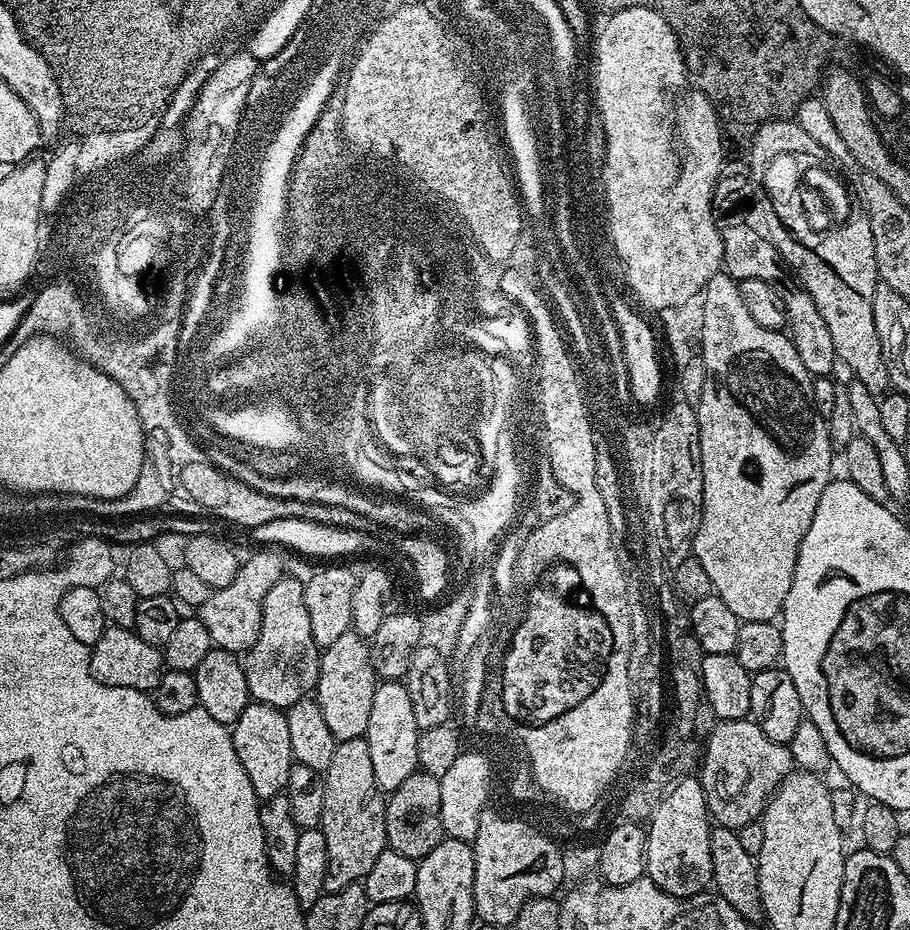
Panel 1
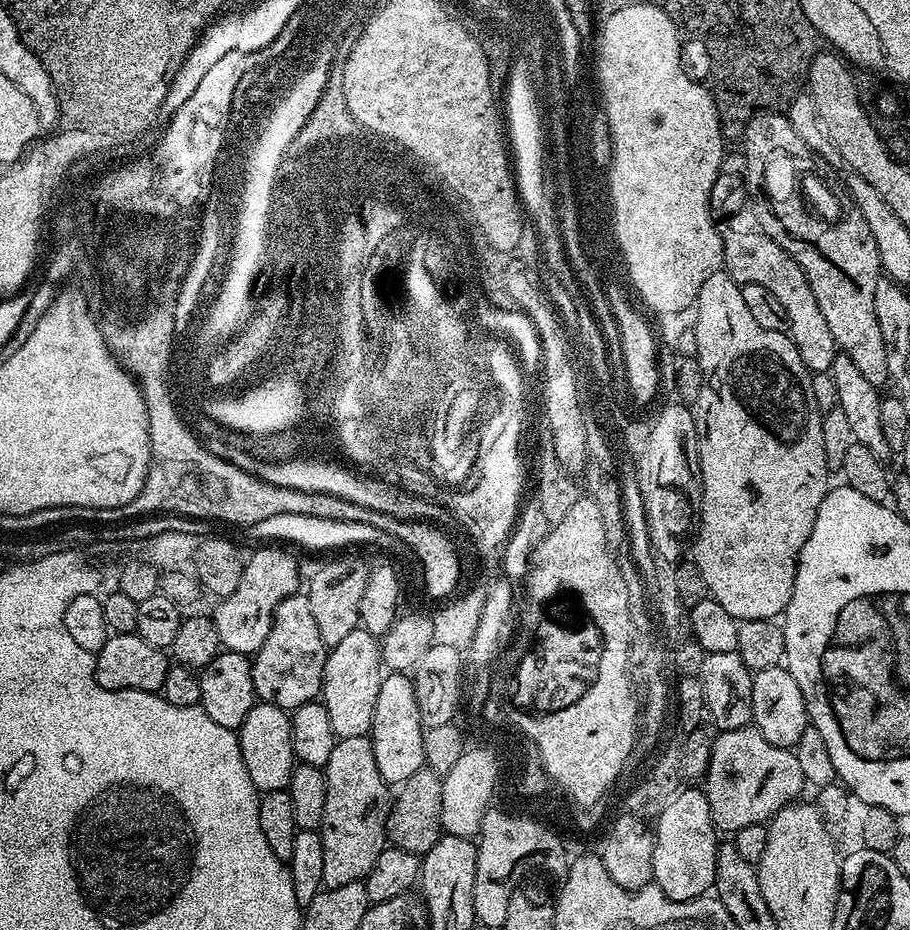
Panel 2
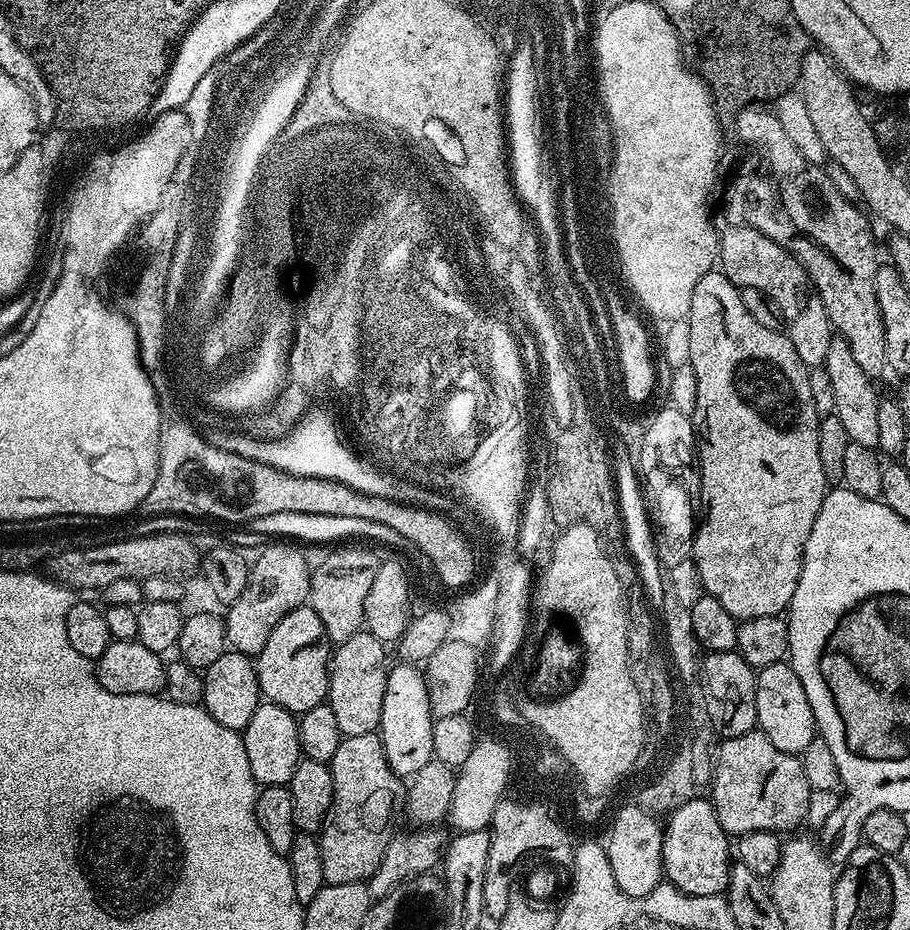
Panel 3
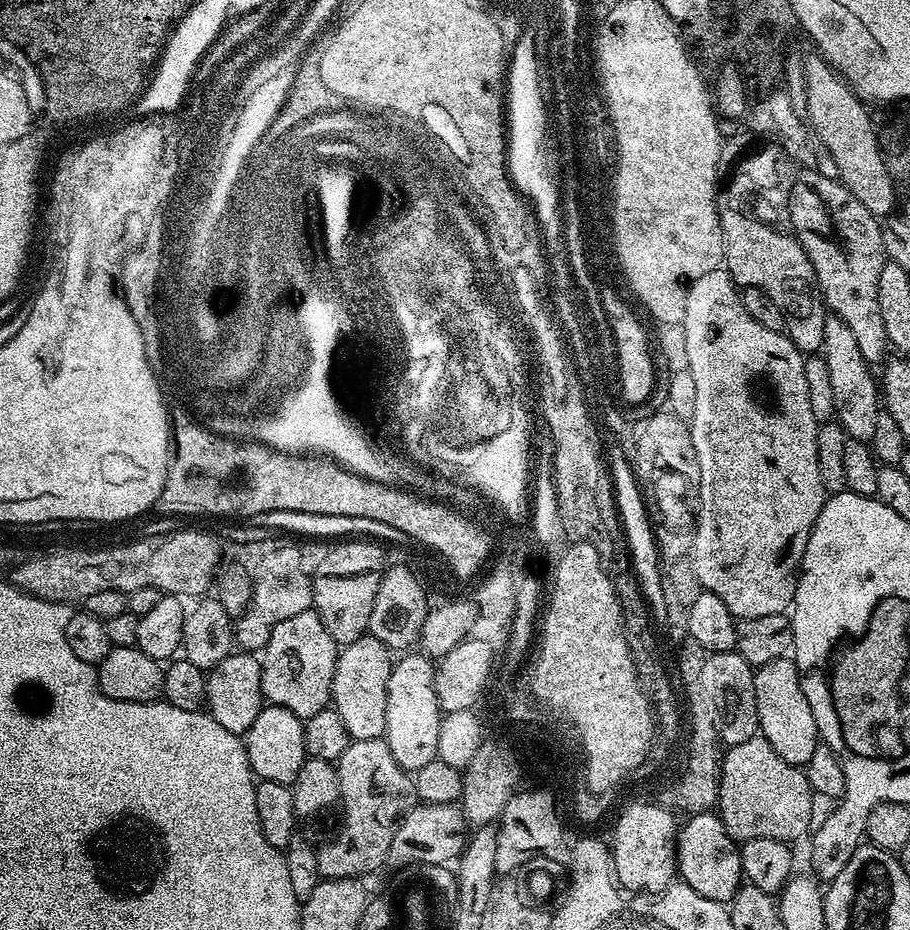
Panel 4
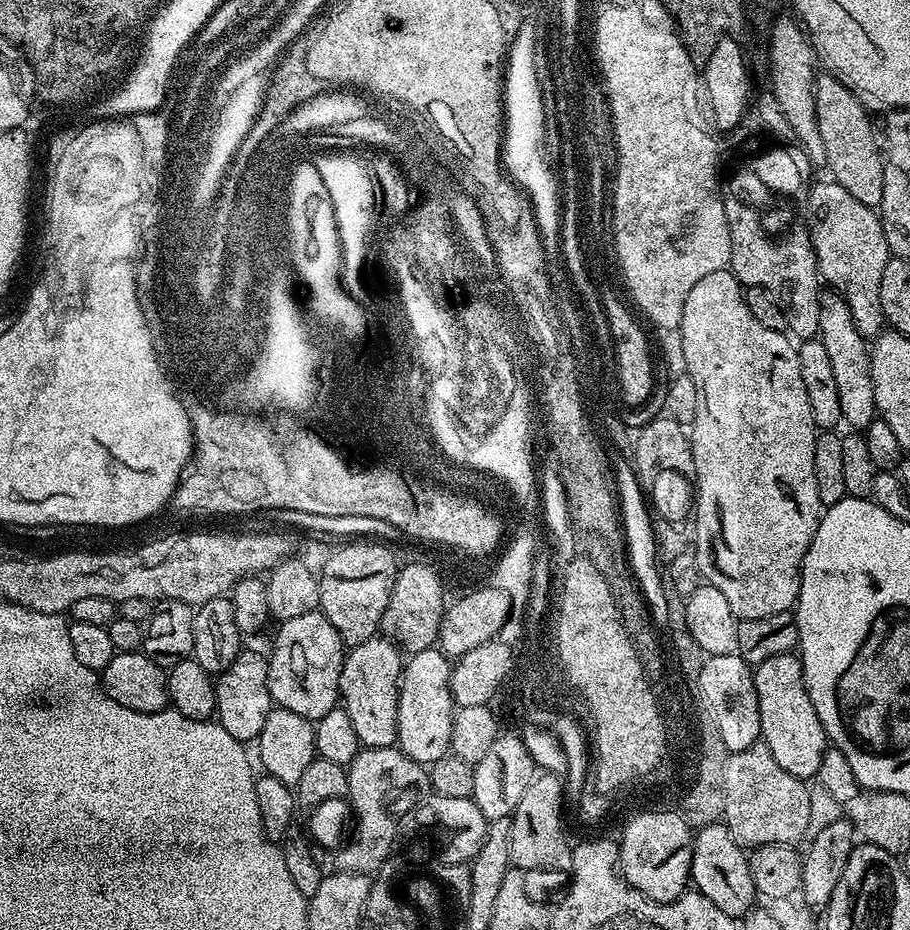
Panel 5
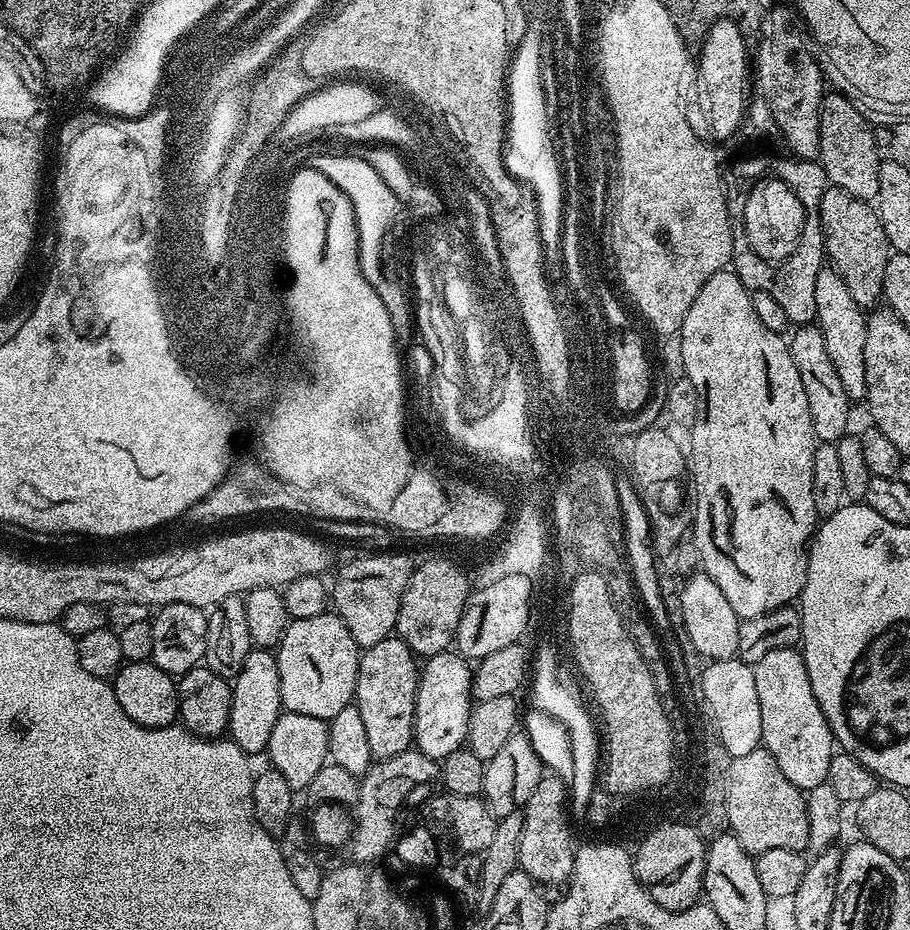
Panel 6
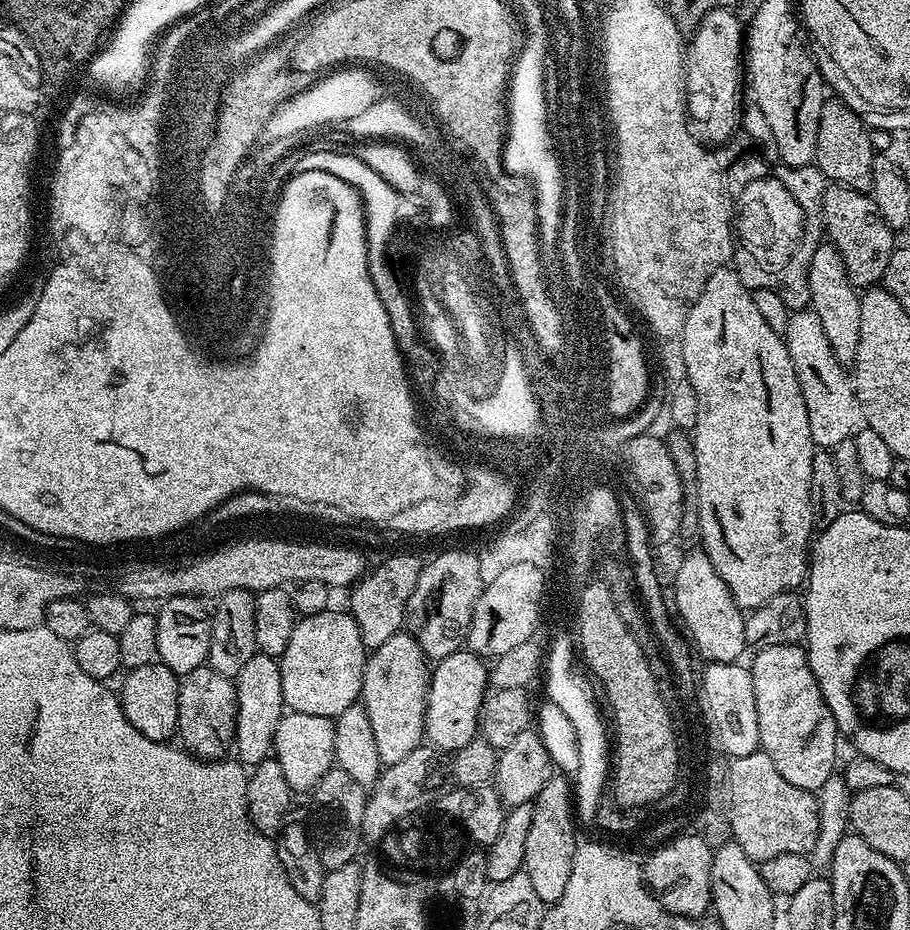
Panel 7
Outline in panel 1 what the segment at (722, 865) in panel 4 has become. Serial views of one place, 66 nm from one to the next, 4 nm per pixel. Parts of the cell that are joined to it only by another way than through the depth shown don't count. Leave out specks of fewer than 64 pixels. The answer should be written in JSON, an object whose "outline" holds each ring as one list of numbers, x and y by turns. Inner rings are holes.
{"outline":[[695,775,685,776,668,789,656,805,646,828,646,858,644,867,648,879,666,894,687,898,701,895,712,884,710,838,713,825,708,815,704,788]]}

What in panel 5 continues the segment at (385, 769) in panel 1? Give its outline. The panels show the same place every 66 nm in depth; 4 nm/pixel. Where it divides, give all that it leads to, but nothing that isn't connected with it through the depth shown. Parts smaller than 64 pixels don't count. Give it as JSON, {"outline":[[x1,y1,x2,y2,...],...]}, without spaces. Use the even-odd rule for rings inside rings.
{"outline":[[436,646,411,653,402,668,398,747,414,762,425,766,449,755,452,746,453,669,449,657]]}

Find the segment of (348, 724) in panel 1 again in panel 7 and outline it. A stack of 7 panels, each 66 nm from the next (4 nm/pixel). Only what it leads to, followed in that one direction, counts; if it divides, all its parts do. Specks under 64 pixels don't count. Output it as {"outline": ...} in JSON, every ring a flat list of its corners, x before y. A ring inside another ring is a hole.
{"outline":[[407,630,394,633,382,646,371,649,364,662,360,700,370,716,374,730,374,743,378,746,381,765,402,762,406,754,421,747,424,735,424,719,428,705,428,681,430,661,422,646]]}

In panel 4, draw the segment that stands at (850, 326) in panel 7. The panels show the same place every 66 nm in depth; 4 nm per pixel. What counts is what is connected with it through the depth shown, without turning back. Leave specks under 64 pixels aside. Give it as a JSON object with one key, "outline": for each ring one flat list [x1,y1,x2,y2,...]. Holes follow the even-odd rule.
{"outline":[[835,314,826,315,822,355,826,370,830,370,830,383,834,385,835,423,844,429,848,438,871,441,876,418,882,411,882,392,877,377,876,380,872,377,873,369,866,358,862,358,862,350,858,350,858,341,850,326]]}

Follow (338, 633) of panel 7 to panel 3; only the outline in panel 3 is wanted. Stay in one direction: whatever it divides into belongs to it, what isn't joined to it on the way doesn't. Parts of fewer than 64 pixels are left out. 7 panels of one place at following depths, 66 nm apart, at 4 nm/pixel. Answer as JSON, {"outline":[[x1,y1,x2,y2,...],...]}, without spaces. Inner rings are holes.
{"outline":[[311,606,290,610,290,614,270,630,270,638,259,649,254,663,260,695,267,703,282,706,293,714,302,714,327,701,330,648,325,640,322,618,318,618]]}

